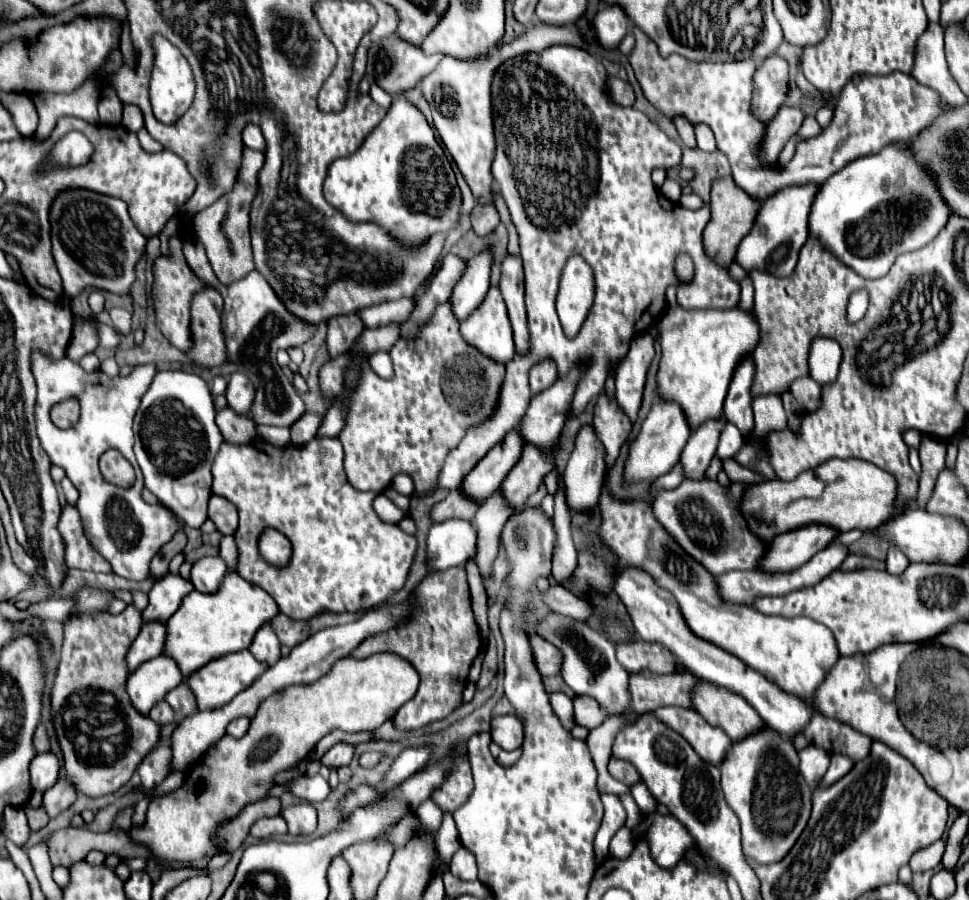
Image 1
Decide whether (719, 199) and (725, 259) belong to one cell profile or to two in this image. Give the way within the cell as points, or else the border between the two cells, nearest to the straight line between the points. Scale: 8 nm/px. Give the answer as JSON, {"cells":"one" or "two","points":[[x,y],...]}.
{"cells":"one","points":[[733,229]]}

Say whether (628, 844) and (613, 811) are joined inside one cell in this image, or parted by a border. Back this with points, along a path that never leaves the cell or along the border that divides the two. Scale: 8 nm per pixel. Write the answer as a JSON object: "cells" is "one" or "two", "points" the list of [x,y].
{"cells":"two","points":[[609,858],[608,849],[610,841],[612,840],[612,837],[622,827],[625,826]]}

